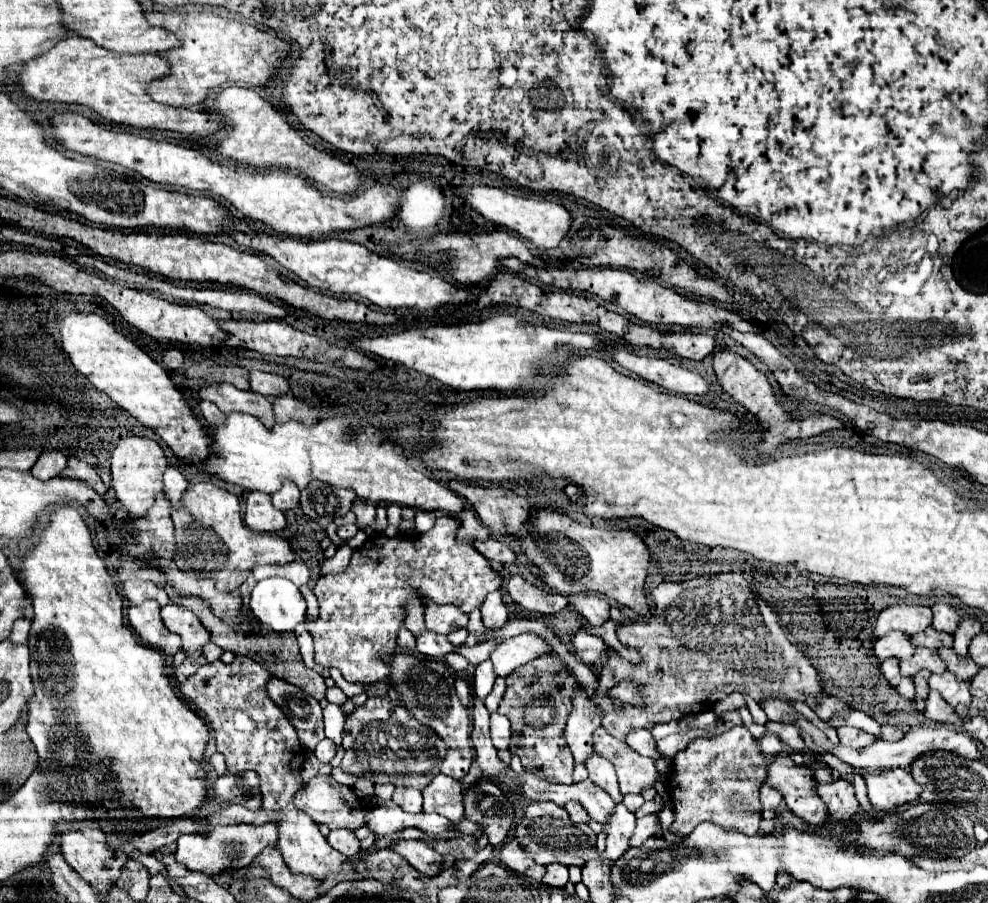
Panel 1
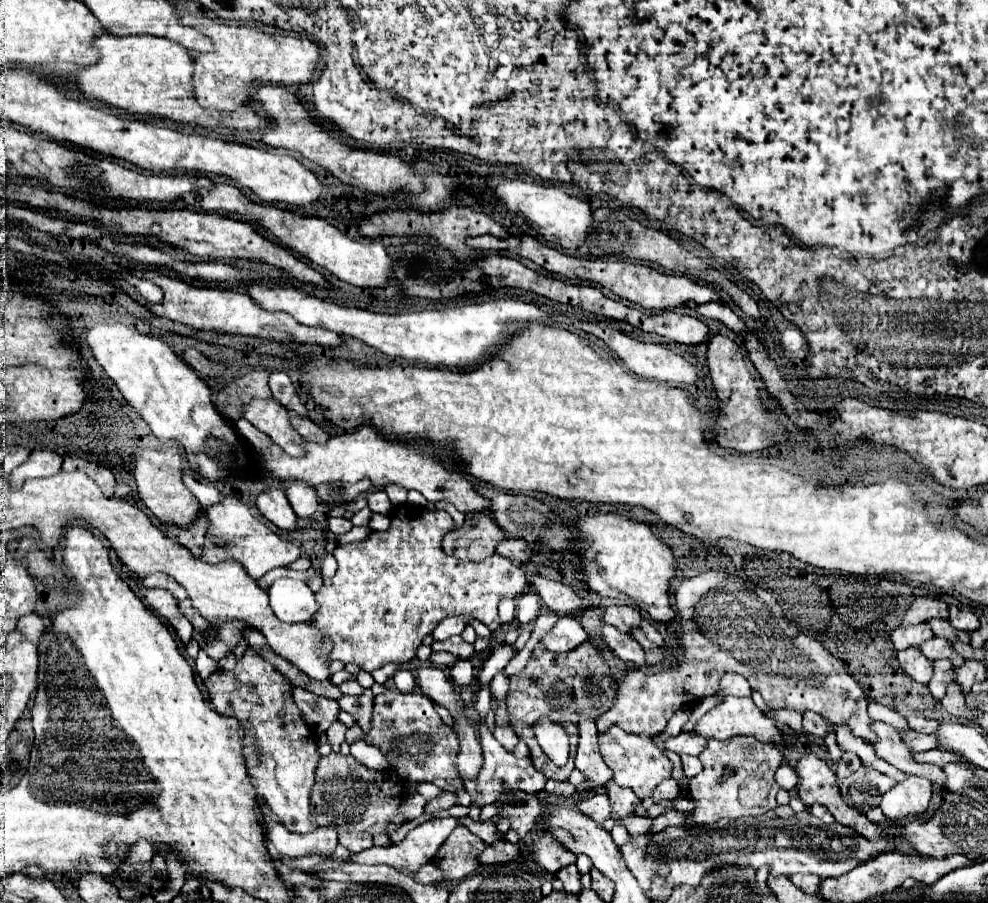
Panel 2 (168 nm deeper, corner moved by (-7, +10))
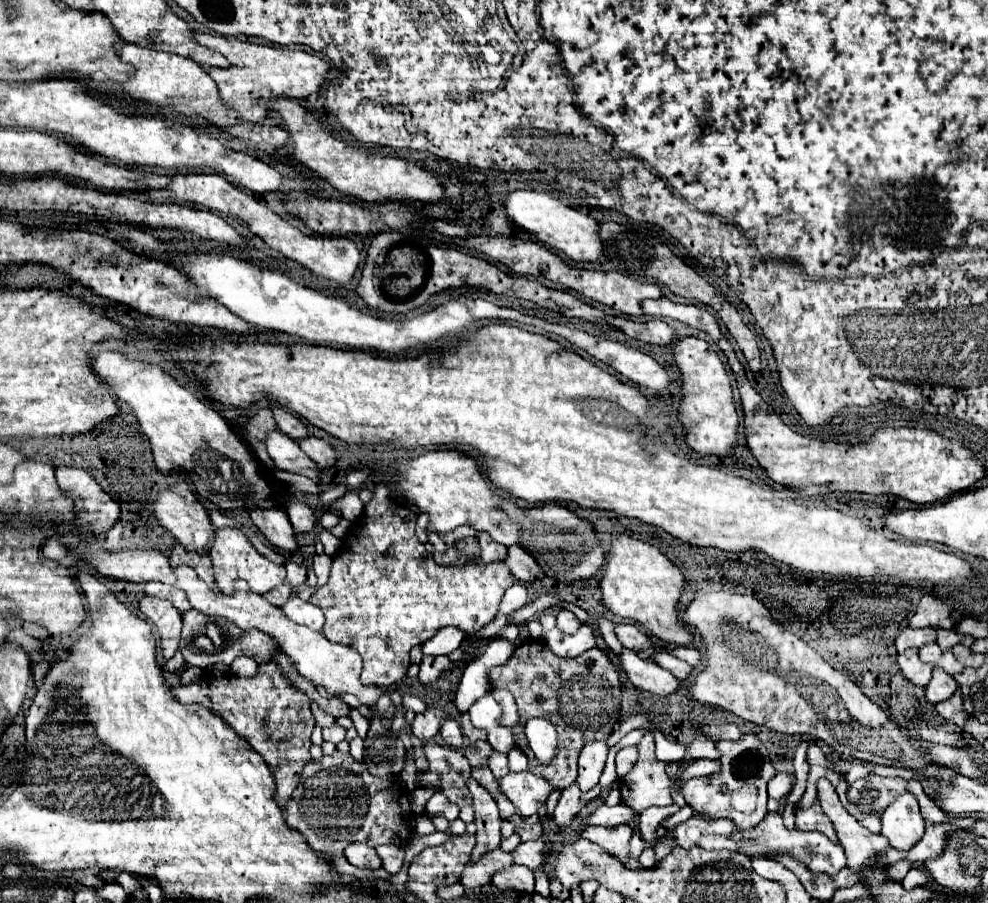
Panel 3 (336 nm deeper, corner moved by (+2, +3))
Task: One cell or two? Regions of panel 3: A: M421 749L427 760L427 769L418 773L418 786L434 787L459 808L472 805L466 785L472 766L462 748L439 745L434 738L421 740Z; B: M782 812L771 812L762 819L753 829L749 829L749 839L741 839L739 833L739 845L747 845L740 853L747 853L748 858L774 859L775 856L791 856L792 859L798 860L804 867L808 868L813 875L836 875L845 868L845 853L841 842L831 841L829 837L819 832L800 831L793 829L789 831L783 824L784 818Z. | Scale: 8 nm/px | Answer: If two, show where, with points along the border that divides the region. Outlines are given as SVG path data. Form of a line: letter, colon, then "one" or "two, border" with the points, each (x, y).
A: one
B: one

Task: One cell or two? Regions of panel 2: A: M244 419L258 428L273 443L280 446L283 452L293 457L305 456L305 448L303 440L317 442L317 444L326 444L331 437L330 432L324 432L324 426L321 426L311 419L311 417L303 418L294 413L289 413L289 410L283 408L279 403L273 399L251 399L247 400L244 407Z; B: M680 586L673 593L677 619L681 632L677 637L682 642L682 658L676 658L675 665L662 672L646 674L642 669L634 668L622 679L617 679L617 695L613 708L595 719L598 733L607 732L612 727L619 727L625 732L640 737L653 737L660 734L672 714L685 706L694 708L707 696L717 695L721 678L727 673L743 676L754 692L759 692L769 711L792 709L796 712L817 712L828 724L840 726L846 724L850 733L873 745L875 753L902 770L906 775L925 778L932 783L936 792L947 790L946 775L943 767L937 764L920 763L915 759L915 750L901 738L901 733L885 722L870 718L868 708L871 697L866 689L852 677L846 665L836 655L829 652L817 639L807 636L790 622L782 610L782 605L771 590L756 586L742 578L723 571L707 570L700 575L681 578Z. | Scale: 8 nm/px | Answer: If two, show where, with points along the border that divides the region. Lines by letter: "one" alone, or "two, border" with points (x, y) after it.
A: two, border (289, 413), (292, 427), (303, 439)
B: two, border (875, 721), (872, 724), (876, 734), (876, 741), (873, 745)

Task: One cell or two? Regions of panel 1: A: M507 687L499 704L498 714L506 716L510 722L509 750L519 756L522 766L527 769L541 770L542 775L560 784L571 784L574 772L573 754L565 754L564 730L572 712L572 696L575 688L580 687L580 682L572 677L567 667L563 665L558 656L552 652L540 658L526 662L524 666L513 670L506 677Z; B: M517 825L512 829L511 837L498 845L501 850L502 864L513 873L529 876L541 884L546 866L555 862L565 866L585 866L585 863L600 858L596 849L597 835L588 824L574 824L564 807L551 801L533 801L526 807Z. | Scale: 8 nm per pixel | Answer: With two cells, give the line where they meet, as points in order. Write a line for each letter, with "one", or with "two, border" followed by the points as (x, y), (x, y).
A: one
B: two, border (511, 836), (525, 853), (536, 863), (545, 867)

